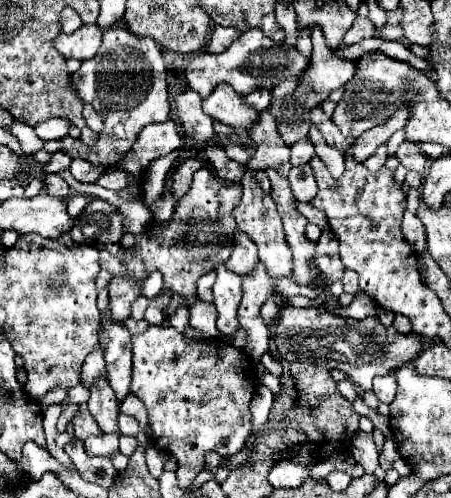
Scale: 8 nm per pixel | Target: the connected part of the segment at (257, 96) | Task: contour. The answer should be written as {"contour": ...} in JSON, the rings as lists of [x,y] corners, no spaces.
{"contour":[[[265,88],[265,90],[257,90],[257,92],[247,94],[245,100],[247,100],[247,104],[251,104],[253,108],[263,110],[263,108],[269,106],[269,102],[271,102],[271,94],[273,94],[273,90],[271,90],[271,88],[269,88],[269,90]]]}

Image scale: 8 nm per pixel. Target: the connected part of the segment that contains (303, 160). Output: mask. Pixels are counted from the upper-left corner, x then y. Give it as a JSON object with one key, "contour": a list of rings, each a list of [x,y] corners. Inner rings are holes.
{"contour":[[[309,138],[299,140],[297,144],[291,146],[291,164],[293,166],[303,166],[303,164],[307,164],[311,160],[313,154],[315,154],[315,148],[313,148],[311,140]]]}

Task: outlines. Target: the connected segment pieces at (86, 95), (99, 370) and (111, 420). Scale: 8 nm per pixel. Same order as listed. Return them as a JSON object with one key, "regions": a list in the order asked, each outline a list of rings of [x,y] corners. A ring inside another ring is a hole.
{"regions":[[[[113,26],[103,32],[103,44],[97,56],[85,60],[81,68],[71,74],[71,84],[83,102],[95,106],[105,124],[93,146],[85,146],[79,138],[63,138],[61,150],[71,158],[85,158],[91,164],[113,166],[131,150],[141,128],[169,120],[171,102],[161,48],[153,38],[135,36],[123,26]]],[[[103,348],[95,350],[91,356],[87,356],[81,372],[81,384],[89,388],[97,376],[105,376],[105,362],[103,362]]],[[[99,378],[91,388],[89,398],[89,412],[99,424],[99,428],[105,434],[119,434],[117,428],[117,416],[119,416],[119,404],[117,396],[113,396],[113,388],[109,388],[109,382],[105,378]]]]}

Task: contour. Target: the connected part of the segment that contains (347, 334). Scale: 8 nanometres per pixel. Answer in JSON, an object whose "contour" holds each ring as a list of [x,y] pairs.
{"contour":[[[319,306],[283,308],[283,316],[275,326],[275,332],[279,352],[285,360],[339,368],[349,380],[359,384],[361,390],[369,390],[375,376],[385,376],[389,368],[399,368],[399,364],[413,360],[423,348],[423,342],[417,336],[401,334],[395,326],[383,326],[377,318],[341,318]]]}

